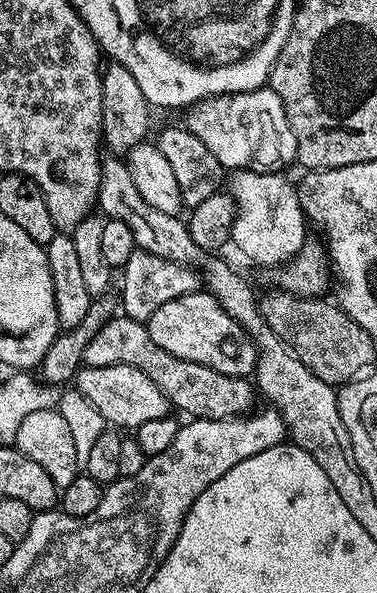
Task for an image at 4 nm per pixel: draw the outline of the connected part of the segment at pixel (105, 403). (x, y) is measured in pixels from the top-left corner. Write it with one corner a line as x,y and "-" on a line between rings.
88,365
76,373
73,385
100,413
106,424
119,431
134,431
141,427
141,423
150,423
152,419
161,419
169,413
167,396
149,378
141,375
141,371
128,365

